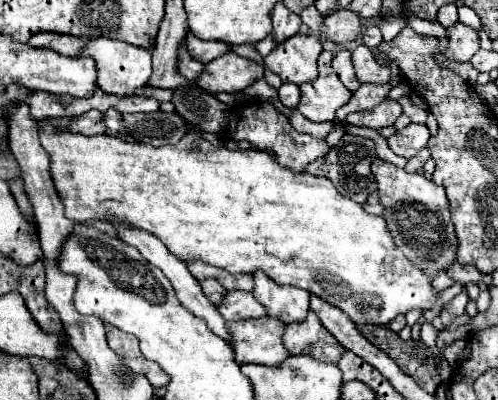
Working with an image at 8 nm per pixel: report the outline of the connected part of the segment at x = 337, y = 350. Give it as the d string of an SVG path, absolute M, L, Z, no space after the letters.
M312 311L306 321L286 325L282 339L290 355L312 355L314 359L324 359L324 363L338 363L346 353L346 349L340 347Z

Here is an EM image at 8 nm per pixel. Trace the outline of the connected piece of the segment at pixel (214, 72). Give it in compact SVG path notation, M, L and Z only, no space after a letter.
M234 51L222 55L208 65L204 65L202 75L196 79L198 87L218 95L218 93L236 93L254 83L254 79L264 77L264 67L256 65L250 59L238 57Z

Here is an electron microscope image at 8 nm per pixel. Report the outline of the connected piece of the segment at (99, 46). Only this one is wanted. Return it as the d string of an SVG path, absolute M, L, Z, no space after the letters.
M98 37L98 39L92 39L90 43L86 43L84 51L78 51L76 55L90 55L94 59L94 63L96 63L100 89L108 91L112 95L118 95L118 97L134 95L134 89L144 87L148 77L152 75L152 55L150 55L150 51L140 49L140 47L132 47L132 45L124 43L124 41Z

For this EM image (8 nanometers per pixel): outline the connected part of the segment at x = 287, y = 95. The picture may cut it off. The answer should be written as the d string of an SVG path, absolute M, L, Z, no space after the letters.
M282 83L282 87L278 89L278 97L280 97L280 103L288 109L294 109L300 101L300 89L298 85L294 83Z

